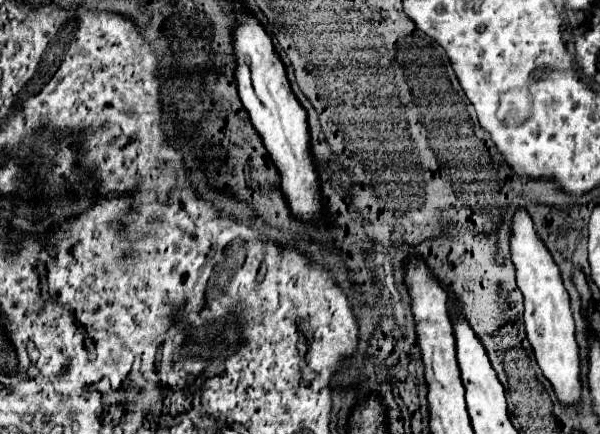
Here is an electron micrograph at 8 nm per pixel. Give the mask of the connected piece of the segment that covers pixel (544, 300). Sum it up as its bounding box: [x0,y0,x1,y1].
[511,209,581,405]

